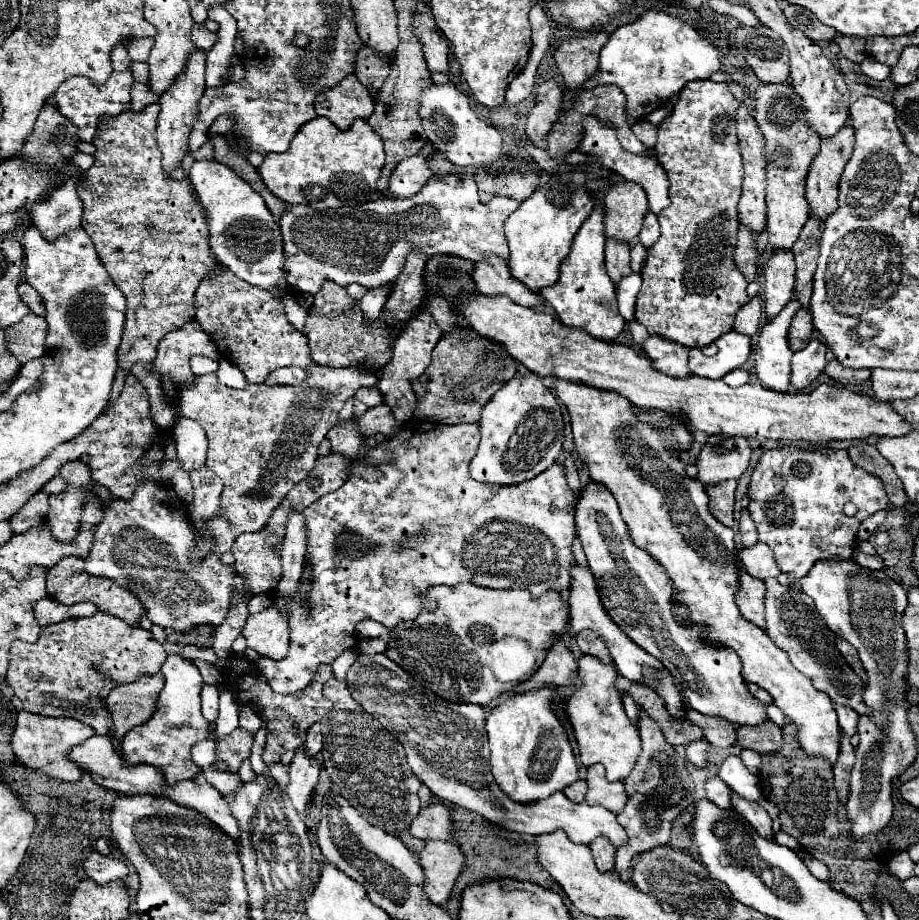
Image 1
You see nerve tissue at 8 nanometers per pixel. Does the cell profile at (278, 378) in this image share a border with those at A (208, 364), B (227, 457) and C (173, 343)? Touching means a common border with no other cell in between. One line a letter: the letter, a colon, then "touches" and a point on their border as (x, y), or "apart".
A: apart
B: touches (287, 385)
C: apart

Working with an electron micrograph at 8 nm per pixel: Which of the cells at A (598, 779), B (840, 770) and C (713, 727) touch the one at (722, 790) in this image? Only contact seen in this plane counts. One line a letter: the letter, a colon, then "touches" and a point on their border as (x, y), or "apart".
A: apart
B: apart
C: apart

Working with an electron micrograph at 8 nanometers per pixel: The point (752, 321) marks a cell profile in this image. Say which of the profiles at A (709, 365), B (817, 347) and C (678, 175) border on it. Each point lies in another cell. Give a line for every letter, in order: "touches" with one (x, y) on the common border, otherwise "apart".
A: touches (742, 333)
B: apart
C: touches (738, 310)

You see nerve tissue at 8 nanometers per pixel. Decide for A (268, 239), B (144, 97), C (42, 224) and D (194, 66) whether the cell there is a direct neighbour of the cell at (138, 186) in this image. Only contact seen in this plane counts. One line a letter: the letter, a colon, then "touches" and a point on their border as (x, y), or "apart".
A: touches (207, 226)
B: touches (144, 107)
C: touches (81, 204)
D: touches (159, 146)

